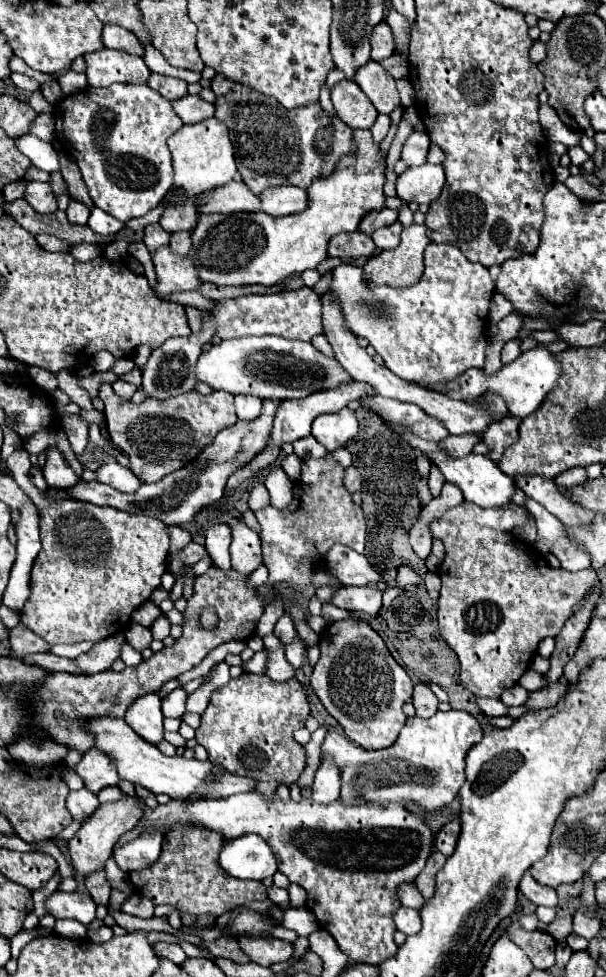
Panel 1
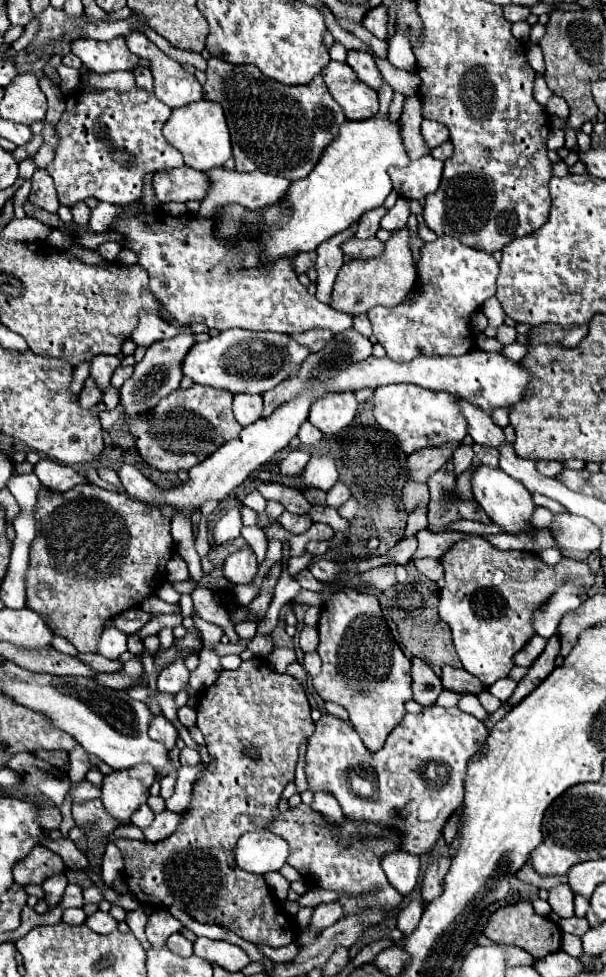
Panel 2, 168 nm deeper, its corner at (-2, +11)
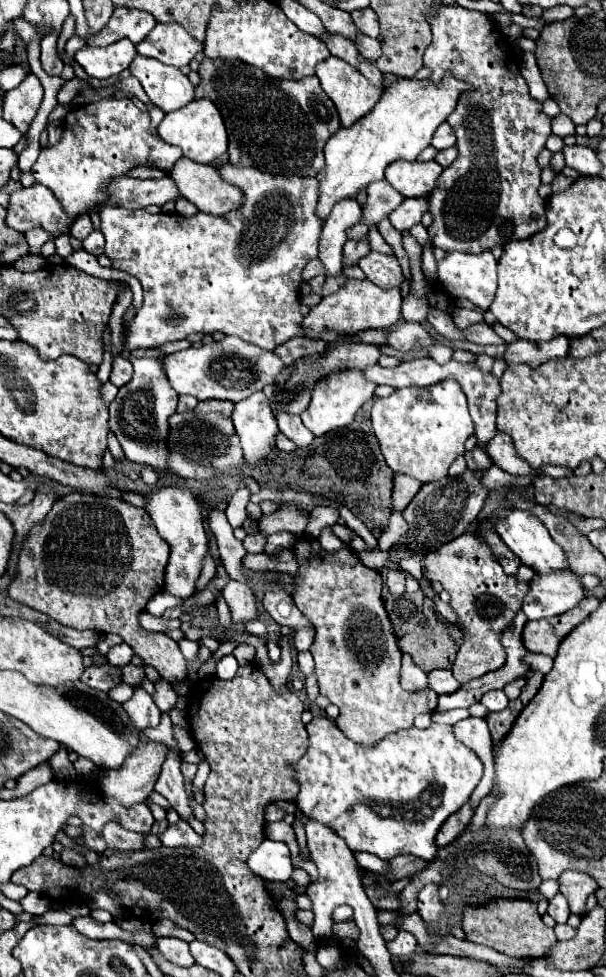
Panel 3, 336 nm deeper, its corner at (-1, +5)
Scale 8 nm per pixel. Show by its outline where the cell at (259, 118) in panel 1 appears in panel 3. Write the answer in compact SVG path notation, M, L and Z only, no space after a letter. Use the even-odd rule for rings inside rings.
M205 57L199 65L201 83L195 87L195 97L209 97L225 119L225 127L229 133L229 161L257 167L259 171L271 175L309 175L315 177L323 167L323 147L327 139L341 127L337 109L333 101L321 89L319 79L303 77L299 81L273 79L267 77L261 69L243 63L243 61L225 61L225 59L209 59Z

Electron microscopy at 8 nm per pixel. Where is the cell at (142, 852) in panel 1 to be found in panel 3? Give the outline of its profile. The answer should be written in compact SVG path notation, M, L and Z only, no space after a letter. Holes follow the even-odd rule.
M179 821L177 825L169 825L165 833L159 835L161 843L165 847L199 847L203 843L203 837L197 835L189 823Z

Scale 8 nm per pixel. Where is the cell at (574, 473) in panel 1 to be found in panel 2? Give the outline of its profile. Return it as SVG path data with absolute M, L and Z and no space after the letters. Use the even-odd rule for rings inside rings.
M540 461L540 463L538 463L538 469L540 469L540 473L544 473L546 477L556 477L556 475L562 473L564 463L560 463L560 461Z

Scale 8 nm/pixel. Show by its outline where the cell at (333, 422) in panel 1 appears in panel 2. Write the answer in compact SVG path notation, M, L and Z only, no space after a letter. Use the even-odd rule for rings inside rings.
M354 393L328 395L312 403L308 421L318 427L324 435L334 435L354 421L356 407L358 403L354 399Z

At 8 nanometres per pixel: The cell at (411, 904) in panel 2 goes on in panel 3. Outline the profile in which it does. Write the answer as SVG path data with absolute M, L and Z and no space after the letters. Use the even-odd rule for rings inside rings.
M399 931L399 935L393 941L387 943L387 949L389 949L393 959L407 959L407 957L411 957L415 953L417 941L415 941L415 937L411 933Z

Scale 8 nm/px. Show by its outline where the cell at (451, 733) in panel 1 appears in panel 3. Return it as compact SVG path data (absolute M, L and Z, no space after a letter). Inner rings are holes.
M313 717L305 729L309 735L307 751L293 765L295 779L299 783L299 793L295 799L297 809L301 809L301 813L309 819L333 829L345 839L351 851L367 851L381 859L393 859L395 855L415 855L425 861L435 859L435 835L439 827L451 813L467 803L483 775L483 763L469 747L455 739L453 729L437 723L423 731L411 727L387 735L373 747L353 743L327 717ZM373 805L381 805L387 813L377 813Z

